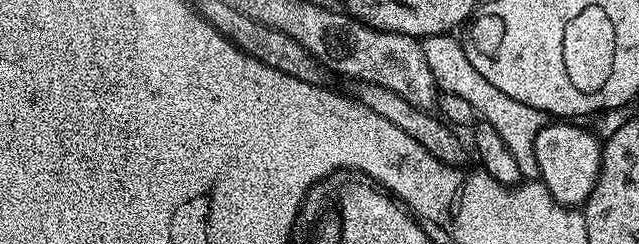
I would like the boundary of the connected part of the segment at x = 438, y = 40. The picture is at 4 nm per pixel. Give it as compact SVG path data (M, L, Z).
M453 35L428 36L421 43L424 50L424 58L427 59L428 68L432 72L441 93L459 95L472 103L472 108L477 117L491 124L504 140L514 159L523 179L537 179L539 177L539 163L536 162L535 140L543 126L548 122L546 114L535 107L527 106L524 102L516 102L508 94L501 93L492 82L481 77L480 72L468 61L466 49L463 43L454 39Z

